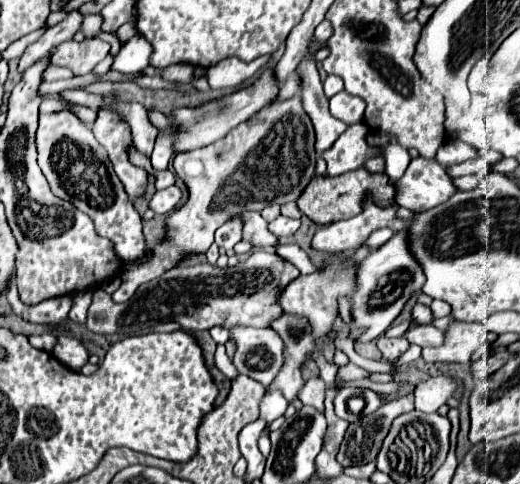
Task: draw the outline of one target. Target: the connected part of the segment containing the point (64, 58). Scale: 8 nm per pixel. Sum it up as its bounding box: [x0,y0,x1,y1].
[50,37,110,75]

